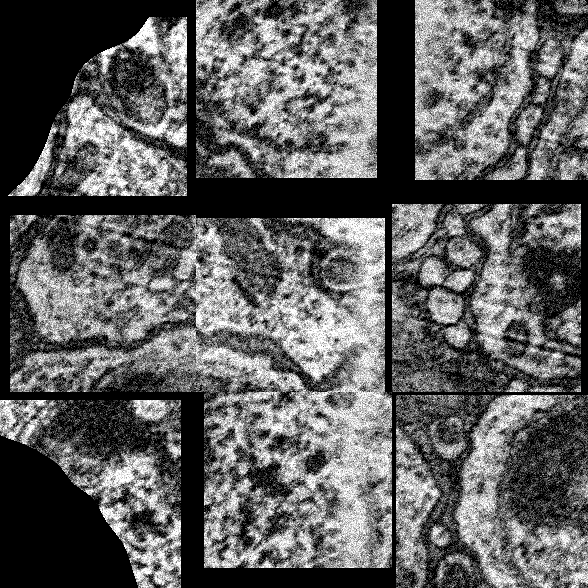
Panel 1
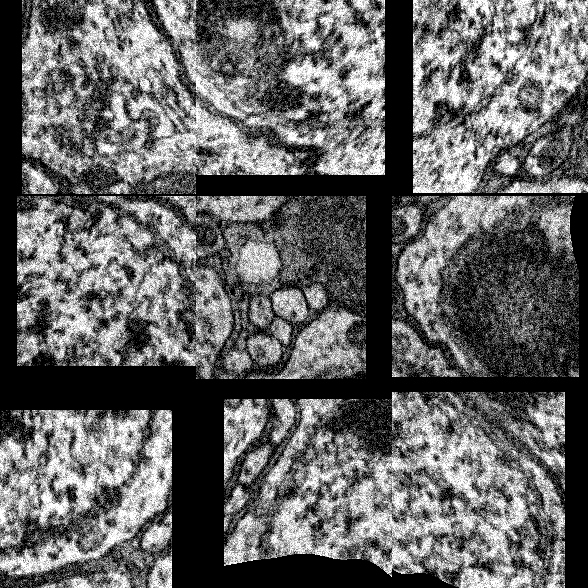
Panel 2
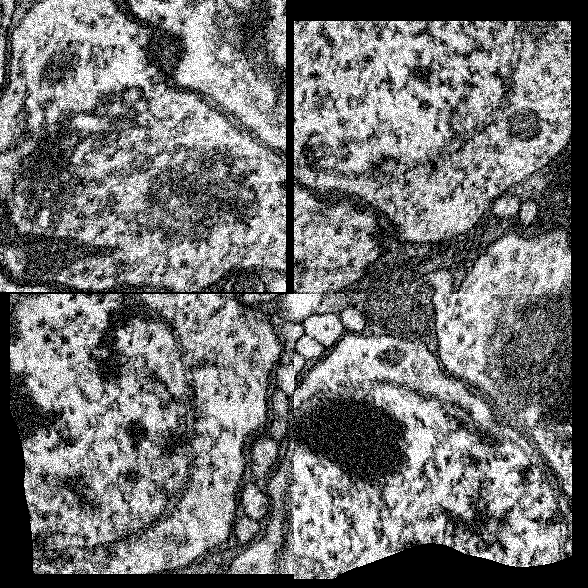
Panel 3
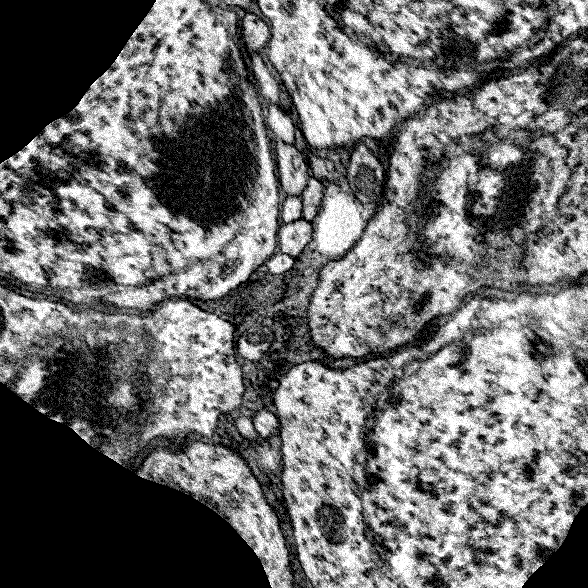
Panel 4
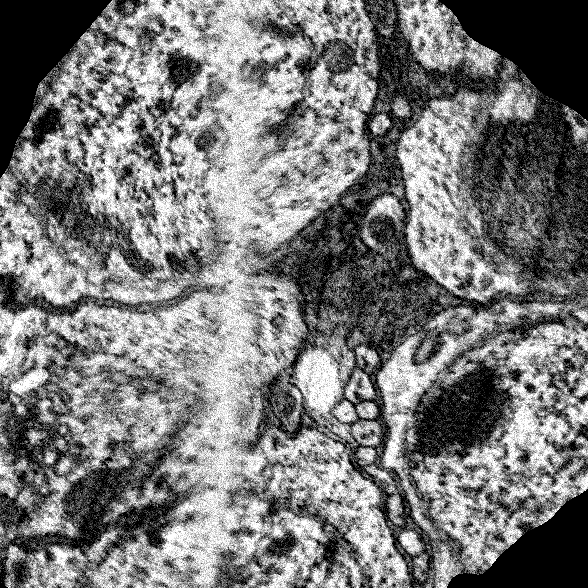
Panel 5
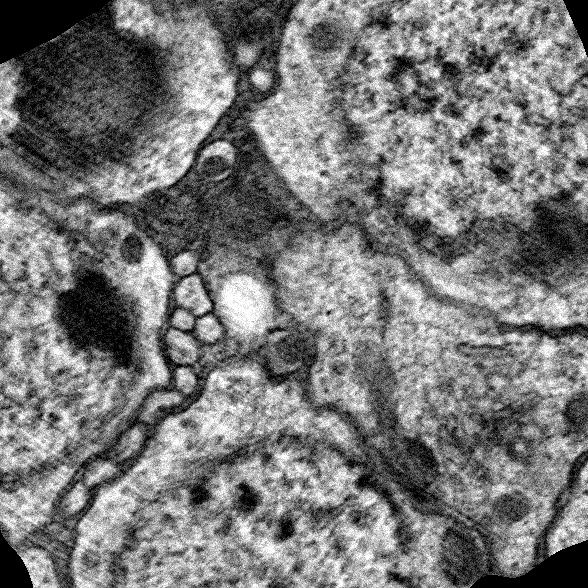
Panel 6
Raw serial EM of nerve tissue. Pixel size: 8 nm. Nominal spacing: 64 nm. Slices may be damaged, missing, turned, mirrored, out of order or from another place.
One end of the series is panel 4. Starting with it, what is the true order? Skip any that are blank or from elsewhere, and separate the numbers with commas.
4, 3, 5, 6, 2, 1

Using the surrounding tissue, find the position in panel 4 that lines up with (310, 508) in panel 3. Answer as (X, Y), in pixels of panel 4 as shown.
(182, 63)

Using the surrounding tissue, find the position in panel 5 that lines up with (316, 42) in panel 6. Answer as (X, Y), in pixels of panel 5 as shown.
(348, 68)

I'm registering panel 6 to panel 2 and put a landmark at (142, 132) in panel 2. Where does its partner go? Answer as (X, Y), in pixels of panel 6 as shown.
(448, 394)

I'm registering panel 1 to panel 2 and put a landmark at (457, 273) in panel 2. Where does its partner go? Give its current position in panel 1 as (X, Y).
(527, 451)

